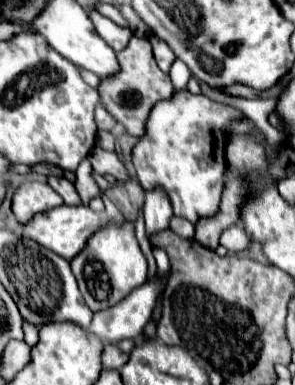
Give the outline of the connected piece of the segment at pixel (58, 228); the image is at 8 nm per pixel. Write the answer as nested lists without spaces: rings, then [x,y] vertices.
[[[60,205],[60,207],[50,209],[50,211],[36,213],[28,223],[24,223],[22,225],[22,237],[34,239],[42,247],[56,251],[60,257],[70,261],[72,257],[76,257],[80,253],[80,249],[88,241],[88,235],[92,235],[92,231],[96,231],[96,227],[100,227],[100,225],[104,225],[104,217],[100,217],[98,213],[94,213],[86,205],[76,205],[76,207]]]

